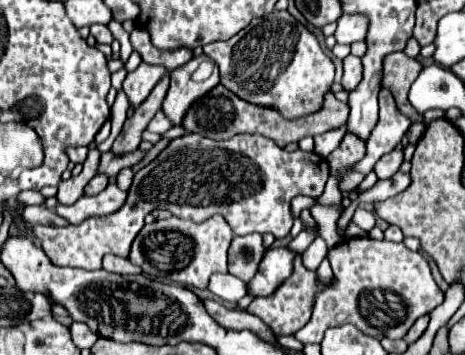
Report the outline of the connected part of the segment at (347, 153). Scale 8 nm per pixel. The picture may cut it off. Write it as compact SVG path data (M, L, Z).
M345 135L341 145L327 157L331 173L339 179L341 193L351 193L365 179L363 173L355 171L355 163L365 155L365 143L353 135Z

